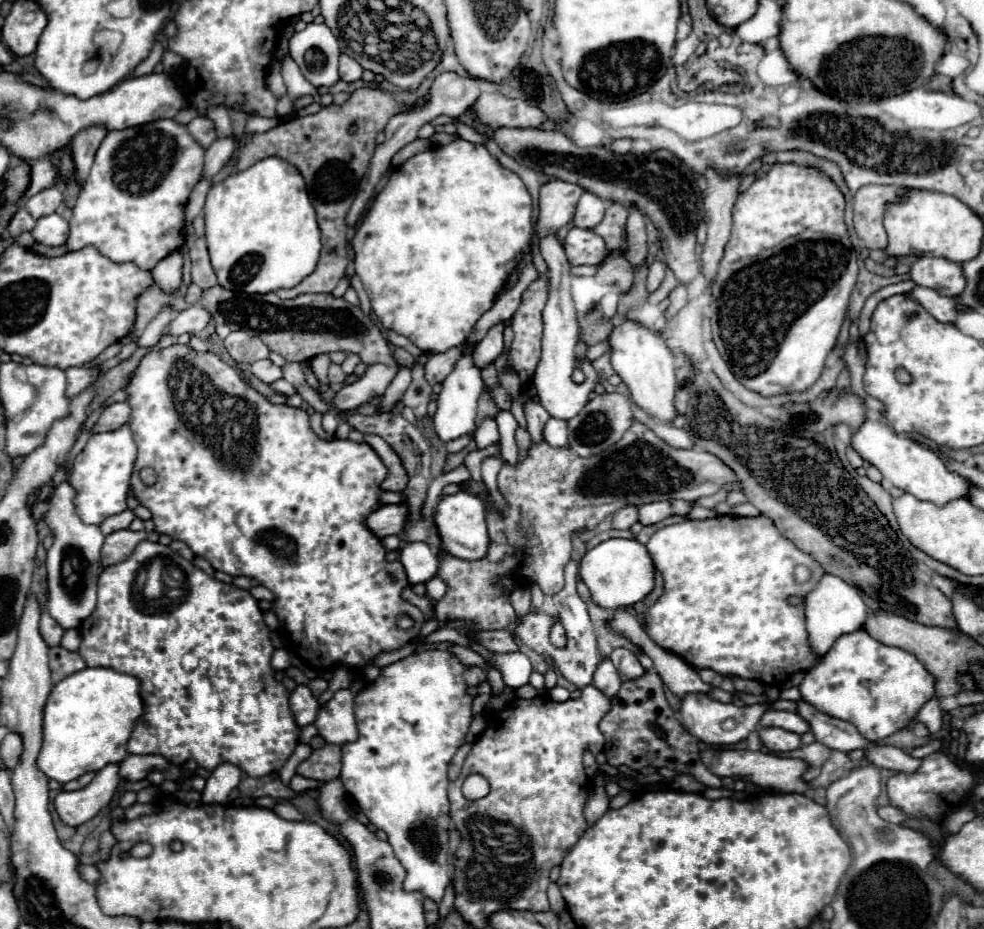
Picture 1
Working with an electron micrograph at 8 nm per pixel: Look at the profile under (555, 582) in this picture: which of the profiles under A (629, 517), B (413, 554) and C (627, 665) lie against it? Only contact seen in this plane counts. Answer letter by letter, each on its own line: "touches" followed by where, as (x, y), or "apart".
A: touches (624, 506)
B: touches (439, 564)
C: apart

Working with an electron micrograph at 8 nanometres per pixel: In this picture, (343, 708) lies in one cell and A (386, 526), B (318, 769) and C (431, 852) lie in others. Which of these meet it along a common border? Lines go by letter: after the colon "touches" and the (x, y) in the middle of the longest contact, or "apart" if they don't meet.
A: apart
B: touches (334, 743)
C: touches (355, 723)

